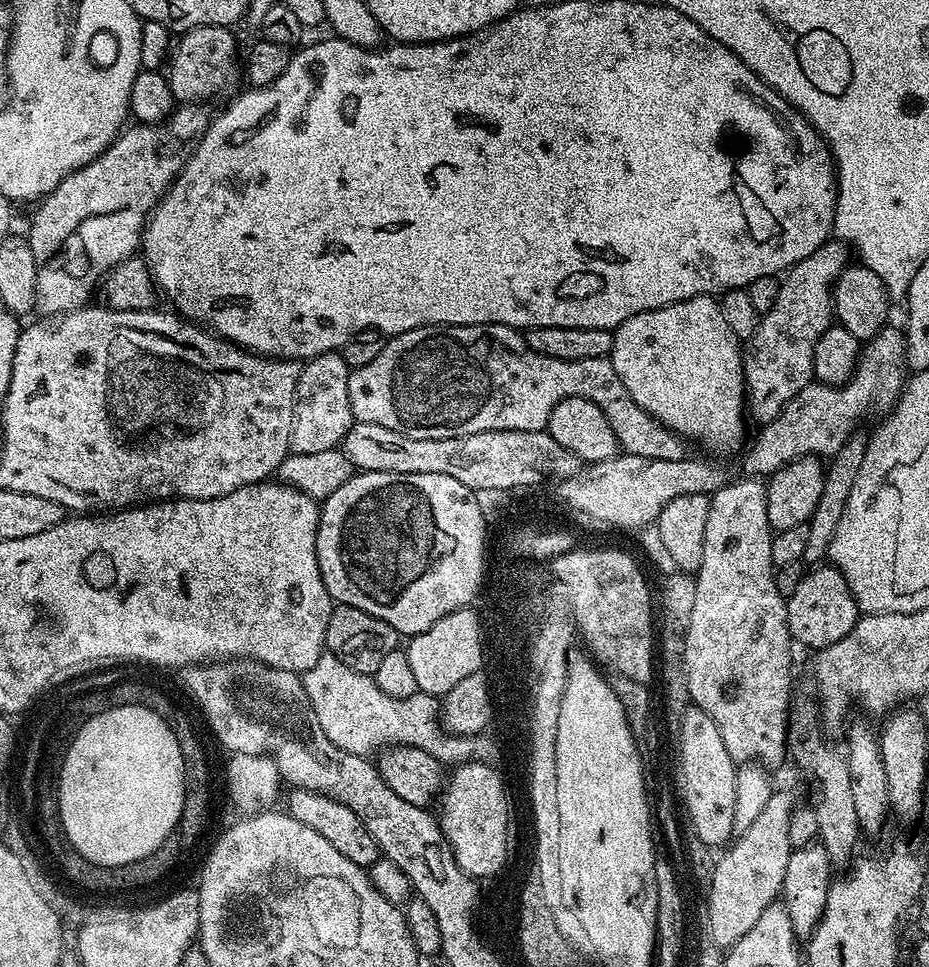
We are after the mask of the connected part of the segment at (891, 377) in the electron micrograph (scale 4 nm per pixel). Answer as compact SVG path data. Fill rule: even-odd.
M885 326L873 340L860 349L860 358L848 383L839 386L813 382L808 384L769 424L759 429L756 441L743 449L744 468L749 477L767 478L790 461L803 456L831 458L853 436L856 420L867 416L883 417L891 412L910 376L906 358L906 336L893 326Z

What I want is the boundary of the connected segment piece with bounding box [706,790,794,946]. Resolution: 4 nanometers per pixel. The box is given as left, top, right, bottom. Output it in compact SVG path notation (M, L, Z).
M773 791L770 802L766 802L755 822L739 832L727 845L728 853L715 861L713 878L706 893L713 944L731 946L738 943L742 934L746 934L746 930L758 922L762 910L777 903L786 878L786 862L790 851L788 823L793 811L791 794Z

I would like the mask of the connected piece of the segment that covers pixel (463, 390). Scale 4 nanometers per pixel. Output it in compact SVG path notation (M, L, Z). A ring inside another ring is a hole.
M431 324L425 328L406 330L402 334L391 337L381 347L378 358L366 362L366 366L354 368L348 374L348 393L352 403L355 423L374 422L374 426L386 426L386 430L398 430L398 434L406 434L406 438L458 438L466 434L482 434L483 432L494 432L496 430L526 430L527 432L542 432L547 429L548 419L558 406L566 398L586 398L606 414L606 422L610 422L610 430L614 430L614 438L621 453L637 456L638 458L662 458L665 462L685 459L685 441L666 426L662 426L659 420L654 419L646 410L642 410L636 402L630 398L626 386L622 386L622 378L614 371L611 359L608 356L602 358L578 358L577 360L563 360L562 358L550 358L538 354L528 345L527 339L517 329L505 324Z

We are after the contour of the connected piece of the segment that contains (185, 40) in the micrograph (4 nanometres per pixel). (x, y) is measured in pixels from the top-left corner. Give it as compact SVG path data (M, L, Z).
M202 26L201 28L191 28L180 36L178 52L170 56L170 63L166 68L170 90L177 101L185 104L209 102L208 100L214 99L215 96L226 95L236 83L241 83L242 68L238 63L238 56L236 60L236 40L232 37L232 32L231 27Z

